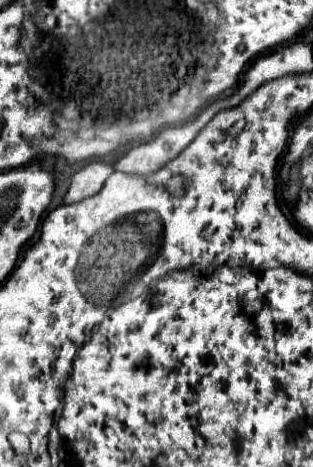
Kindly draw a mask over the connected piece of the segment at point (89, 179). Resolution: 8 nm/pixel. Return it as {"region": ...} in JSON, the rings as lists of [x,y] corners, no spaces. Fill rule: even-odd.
{"region":[[[94,160],[90,164],[86,164],[82,170],[78,170],[72,176],[72,184],[64,196],[64,204],[74,204],[80,202],[84,198],[94,196],[106,182],[106,178],[114,172],[112,164]]]}

